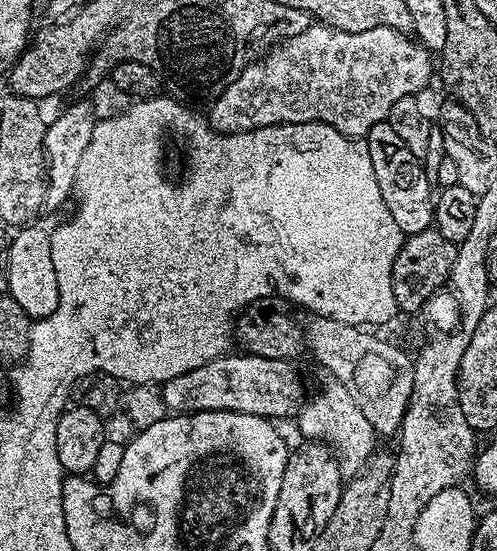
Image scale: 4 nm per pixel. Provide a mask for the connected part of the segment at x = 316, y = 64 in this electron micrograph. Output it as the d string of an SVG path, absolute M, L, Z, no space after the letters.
M312 24L309 28L305 28L305 32L301 32L301 36L293 36L288 42L281 42L279 45L271 47L262 58L251 62L249 68L245 68L241 72L241 76L237 76L237 80L233 80L233 84L229 84L229 88L225 88L225 92L218 94L210 103L209 125L216 134L236 134L242 130L276 126L282 122L301 124L302 122L320 121L337 128L337 132L341 132L346 138L363 140L366 139L369 128L373 128L373 124L387 121L389 112L393 108L393 104L397 104L397 100L422 95L422 90L426 88L427 81L431 78L431 58L433 58L432 51L426 50L411 34L402 34L393 28L382 26L381 28L369 28L369 32L341 32L332 26Z

